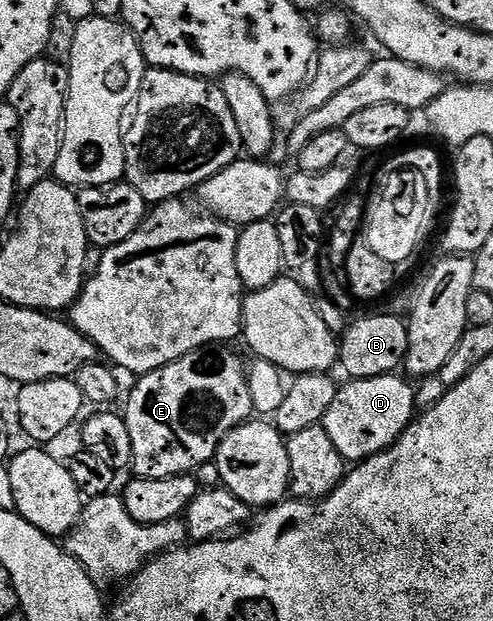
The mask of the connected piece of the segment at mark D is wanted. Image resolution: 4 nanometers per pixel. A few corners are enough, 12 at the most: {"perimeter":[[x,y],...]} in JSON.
{"perimeter":[[403,375],[340,384],[322,427],[346,462],[413,423]]}

